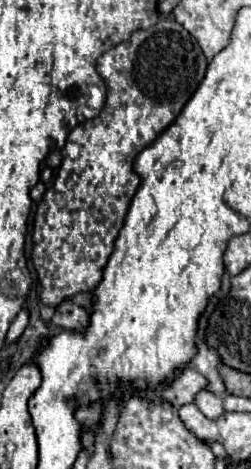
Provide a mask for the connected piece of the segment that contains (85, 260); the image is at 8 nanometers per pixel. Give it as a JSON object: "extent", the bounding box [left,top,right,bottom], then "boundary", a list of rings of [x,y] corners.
{"extent":[32,18,208,308],"boundary":[[[164,18],[152,28],[134,32],[128,42],[118,44],[116,48],[110,48],[104,56],[100,56],[96,70],[108,88],[106,104],[96,118],[86,120],[70,132],[68,144],[62,148],[64,160],[60,164],[58,178],[46,190],[34,216],[32,262],[42,286],[40,298],[44,306],[58,308],[74,294],[88,292],[100,282],[100,268],[104,268],[108,256],[112,254],[114,238],[122,228],[124,214],[140,182],[140,178],[132,170],[132,164],[136,156],[180,116],[182,108],[204,80],[206,66],[208,62],[198,42],[172,18]]]}

